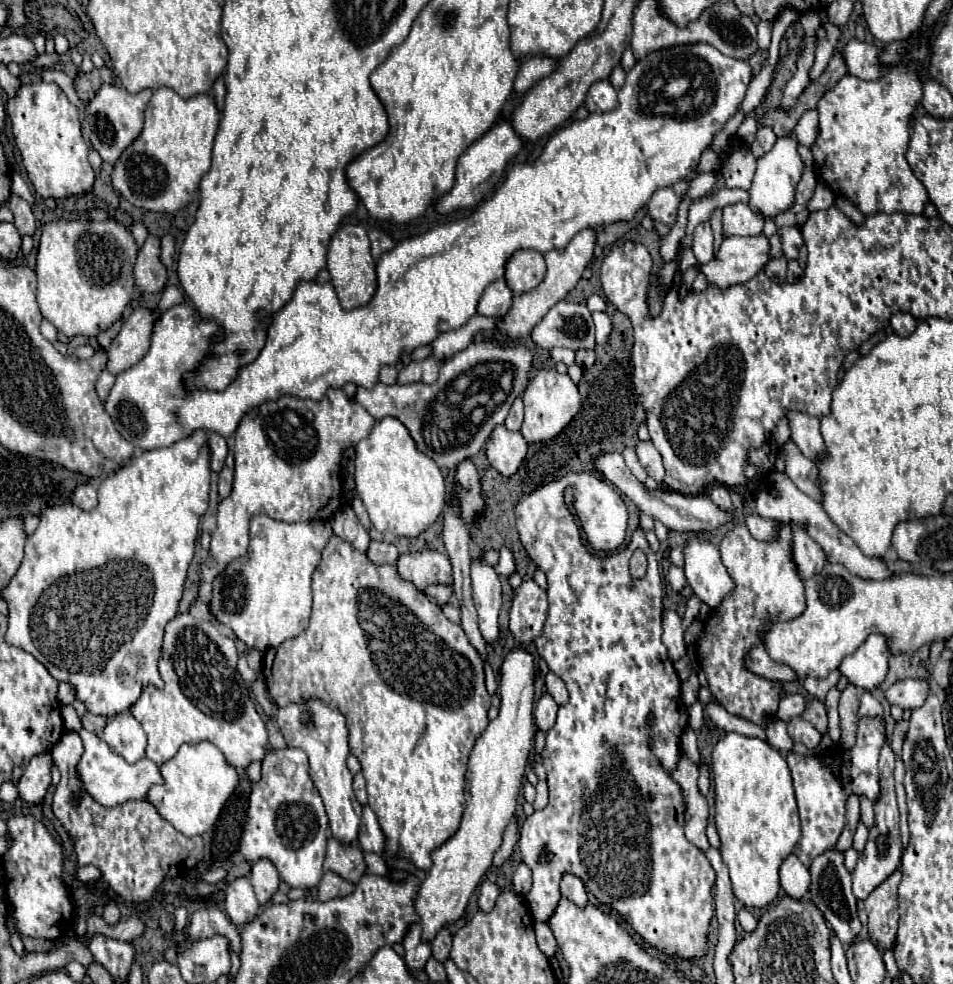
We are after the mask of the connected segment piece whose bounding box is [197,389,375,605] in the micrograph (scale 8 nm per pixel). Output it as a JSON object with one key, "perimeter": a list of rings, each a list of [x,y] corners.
{"perimeter":[[[329,389],[321,401],[301,399],[301,397],[279,397],[277,401],[263,403],[241,419],[235,431],[235,479],[233,491],[219,503],[217,509],[217,529],[211,533],[209,555],[201,565],[201,581],[197,599],[209,605],[211,583],[225,571],[225,567],[247,553],[249,547],[249,519],[257,513],[269,515],[273,519],[293,523],[321,519],[329,521],[341,507],[341,459],[345,449],[355,447],[357,441],[365,439],[375,425],[375,419],[355,401],[345,395],[343,389]]]}

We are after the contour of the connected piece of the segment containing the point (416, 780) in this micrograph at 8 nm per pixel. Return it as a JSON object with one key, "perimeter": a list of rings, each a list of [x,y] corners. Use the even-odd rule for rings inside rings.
{"perimeter":[[[333,535],[331,541],[327,543],[327,547],[323,549],[321,563],[312,576],[312,592],[312,613],[309,627],[301,635],[287,639],[285,643],[270,649],[269,654],[267,652],[265,655],[263,675],[267,689],[279,707],[287,707],[289,703],[301,703],[301,701],[309,701],[309,699],[321,699],[321,701],[325,701],[325,705],[343,713],[343,717],[347,721],[347,729],[349,729],[349,749],[359,759],[361,773],[365,775],[365,781],[367,781],[369,807],[375,811],[379,825],[387,837],[385,853],[409,859],[417,869],[427,871],[431,867],[431,851],[441,847],[459,829],[461,815],[465,809],[465,789],[463,787],[465,787],[465,771],[467,771],[469,751],[473,749],[475,739],[485,731],[485,727],[489,723],[487,709],[491,705],[491,697],[489,697],[489,693],[485,689],[485,681],[483,681],[485,679],[483,661],[481,661],[479,653],[471,647],[461,625],[451,623],[443,615],[439,605],[431,603],[423,591],[419,591],[411,583],[403,581],[397,575],[397,569],[393,565],[371,563],[365,553],[353,549],[347,541],[339,539],[337,535]],[[439,711],[441,711],[441,735],[437,731],[429,733],[429,721],[439,717]]]}

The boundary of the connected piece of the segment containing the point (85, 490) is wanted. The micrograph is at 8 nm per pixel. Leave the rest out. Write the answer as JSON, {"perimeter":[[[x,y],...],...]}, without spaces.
{"perimeter":[[[91,483],[79,485],[79,487],[75,489],[71,501],[73,501],[73,505],[77,505],[77,507],[83,509],[83,511],[91,511],[91,509],[97,507],[97,489],[95,489]]]}

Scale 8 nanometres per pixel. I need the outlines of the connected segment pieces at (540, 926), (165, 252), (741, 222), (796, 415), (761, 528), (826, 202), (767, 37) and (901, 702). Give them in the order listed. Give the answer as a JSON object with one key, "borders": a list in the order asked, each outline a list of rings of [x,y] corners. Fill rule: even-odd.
{"borders":[[[[545,922],[535,923],[535,936],[541,953],[545,957],[553,957],[555,955],[555,949],[557,949],[557,941],[555,941],[551,929],[545,925]]],[[[165,235],[161,239],[161,261],[163,265],[169,269],[173,265],[173,253],[175,253],[175,243],[173,243],[173,237],[171,235]]],[[[735,203],[723,209],[723,235],[759,235],[763,231],[763,219],[749,209],[747,203]]],[[[789,411],[785,417],[789,419],[791,439],[795,445],[801,449],[801,453],[805,453],[805,457],[817,463],[819,457],[825,455],[825,441],[819,431],[819,419],[799,411]]],[[[751,515],[751,517],[747,517],[745,523],[747,523],[747,527],[755,539],[769,541],[775,537],[775,529],[773,529],[777,525],[775,521],[767,521],[767,519],[761,519],[759,515]]],[[[817,185],[817,191],[813,195],[813,199],[809,201],[809,211],[817,211],[817,209],[829,209],[835,201],[835,195],[825,187],[825,185]]],[[[761,21],[761,23],[757,25],[757,29],[759,29],[759,35],[757,35],[759,49],[761,49],[761,51],[767,51],[769,41],[771,41],[771,29],[773,29],[773,21]]],[[[897,681],[885,691],[885,699],[901,709],[917,709],[925,703],[929,687],[925,681]]]]}

